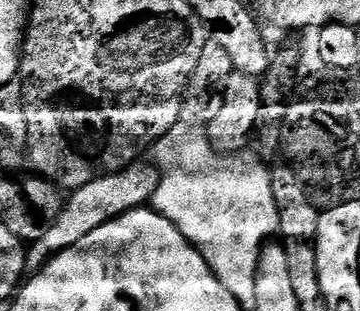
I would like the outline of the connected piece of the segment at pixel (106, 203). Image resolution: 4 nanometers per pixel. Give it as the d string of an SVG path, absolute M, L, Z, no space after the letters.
M135 161L128 167L121 167L118 171L96 177L88 181L88 185L69 192L68 198L62 204L62 212L56 217L52 226L46 230L44 237L33 240L29 244L26 253L27 272L41 271L55 255L84 241L84 237L88 237L92 229L100 229L100 225L129 211L145 208L154 198L159 174L153 162L142 162Z

